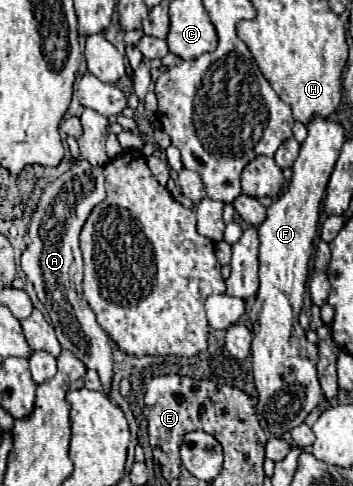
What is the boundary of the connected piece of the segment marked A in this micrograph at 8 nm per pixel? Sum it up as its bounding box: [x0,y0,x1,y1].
[21,161,113,395]

